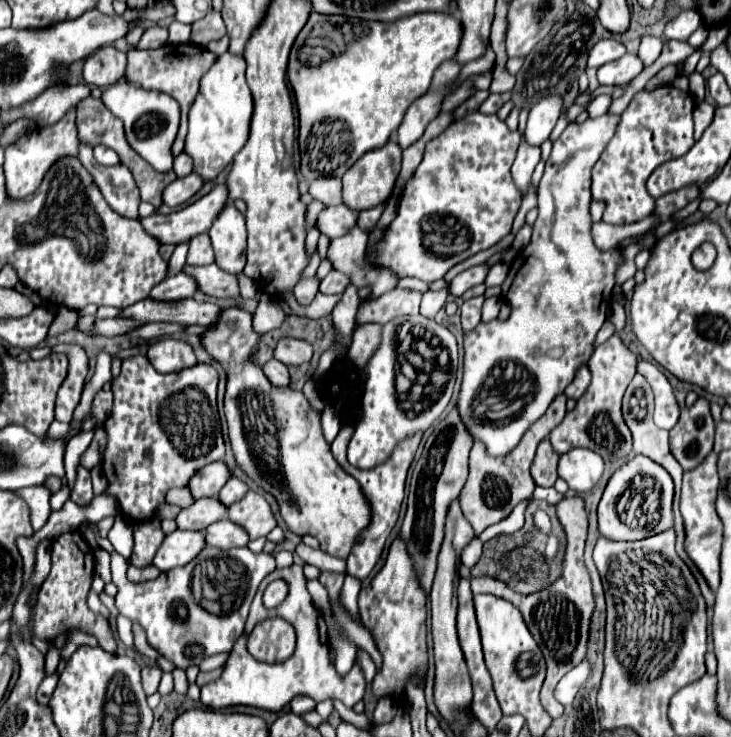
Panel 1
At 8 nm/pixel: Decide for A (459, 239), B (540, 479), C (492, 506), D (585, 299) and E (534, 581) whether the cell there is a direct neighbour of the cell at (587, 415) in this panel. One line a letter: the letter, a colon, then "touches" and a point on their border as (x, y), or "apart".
A: apart
B: touches (553, 447)
C: touches (557, 425)
D: touches (590, 356)
E: apart

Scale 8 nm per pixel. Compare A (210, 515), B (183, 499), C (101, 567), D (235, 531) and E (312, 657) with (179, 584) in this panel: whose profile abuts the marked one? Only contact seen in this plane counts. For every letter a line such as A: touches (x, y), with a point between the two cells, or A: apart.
A: apart
B: apart
C: touches (110, 567)
D: touches (226, 549)
E: touches (253, 599)

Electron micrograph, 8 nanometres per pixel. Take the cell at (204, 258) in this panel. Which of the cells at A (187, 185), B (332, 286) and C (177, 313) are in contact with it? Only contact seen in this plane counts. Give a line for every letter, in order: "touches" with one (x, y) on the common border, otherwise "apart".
A: apart
B: apart
C: apart

